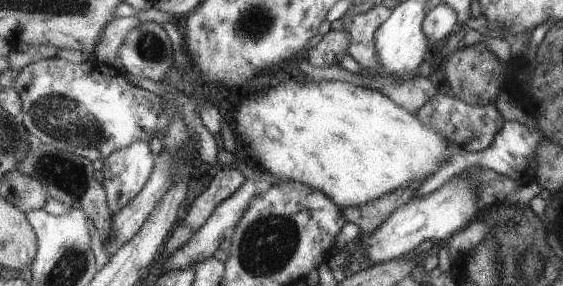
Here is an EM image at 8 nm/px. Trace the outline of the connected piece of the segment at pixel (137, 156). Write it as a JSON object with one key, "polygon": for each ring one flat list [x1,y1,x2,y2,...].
{"polygon":[[137,140,125,148,112,152,103,160,102,171,106,176,102,186,106,192,106,212,119,212,139,194,153,172,157,157,151,151,150,142]]}

